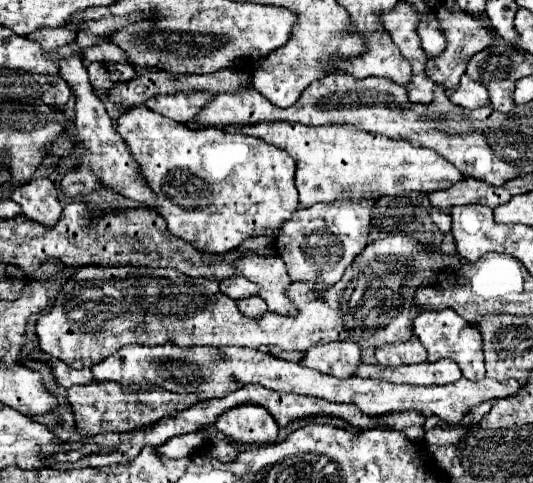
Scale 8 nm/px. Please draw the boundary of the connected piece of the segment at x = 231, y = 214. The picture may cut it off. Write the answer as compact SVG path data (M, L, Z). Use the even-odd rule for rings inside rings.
M144 104L132 108L132 112L124 114L118 118L118 124L116 124L116 132L124 138L124 142L128 144L130 152L134 154L134 160L140 164L140 170L144 174L144 178L148 180L148 186L154 190L156 194L156 210L166 218L166 224L168 224L168 230L186 240L186 242L192 242L196 248L200 250L206 250L206 252L216 252L216 254L224 254L226 250L234 250L244 238L248 236L254 236L254 234L264 234L264 236L270 236L274 238L276 232L280 230L282 222L288 220L292 216L292 212L298 208L298 196L296 196L296 186L294 186L294 170L296 170L296 162L282 150L278 148L272 148L270 144L264 144L264 140L260 138L252 138L252 136L244 136L242 132L234 132L234 130L224 130L224 128L206 128L206 130L188 130L184 128L184 124L178 124L174 120L168 120L152 110L148 110Z

